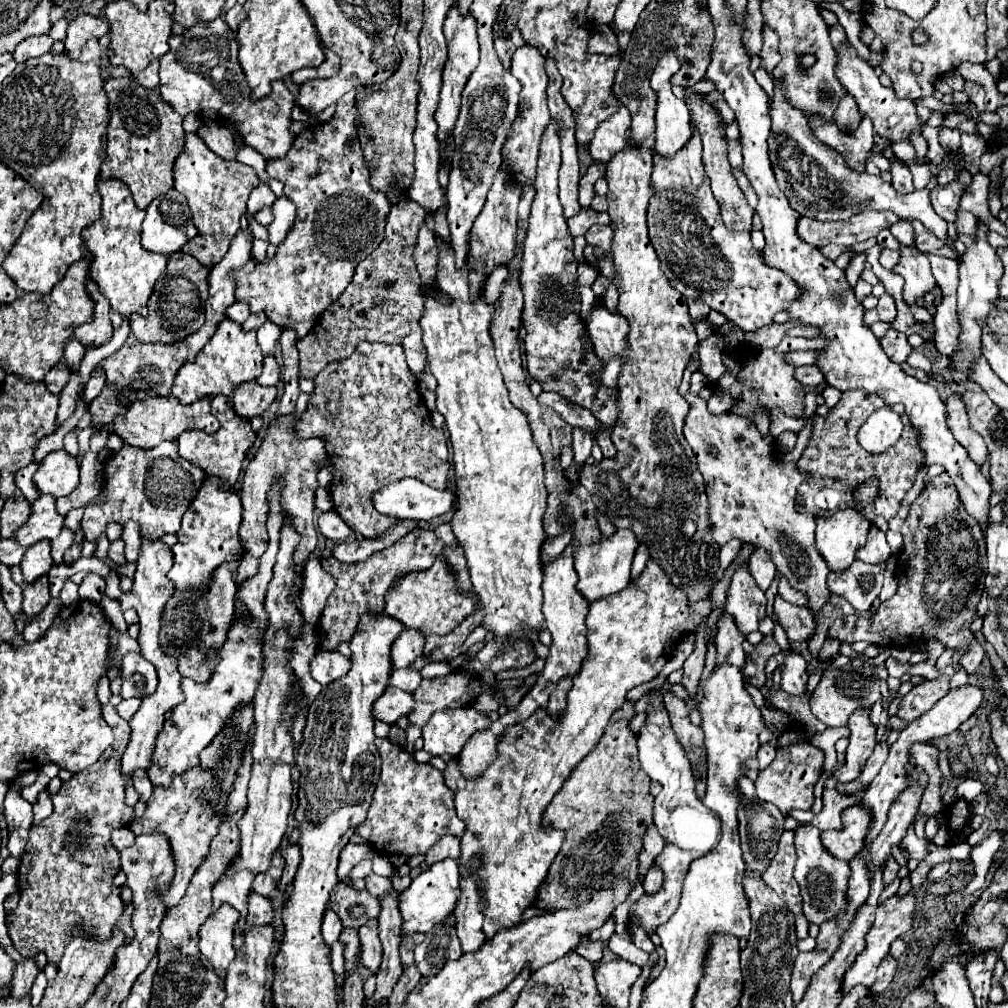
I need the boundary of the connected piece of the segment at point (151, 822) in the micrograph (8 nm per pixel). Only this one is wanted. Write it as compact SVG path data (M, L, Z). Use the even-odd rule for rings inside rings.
M195 765L187 769L185 773L171 777L169 787L163 787L163 785L155 787L151 799L147 801L145 815L133 825L129 825L135 835L165 833L171 839L171 847L175 855L175 875L169 893L163 897L167 899L165 903L167 907L177 905L177 901L183 897L183 893L187 891L187 885L199 867L201 857L209 853L209 843L219 831L219 821L223 819L223 813L219 813L219 817L211 813L211 809L215 809L215 797L219 797L219 793L215 793L215 789L219 789L219 783L221 781L215 781L213 773L203 773L203 769Z

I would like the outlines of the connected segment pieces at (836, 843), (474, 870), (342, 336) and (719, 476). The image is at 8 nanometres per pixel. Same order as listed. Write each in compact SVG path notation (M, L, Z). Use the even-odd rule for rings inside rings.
M851 805L841 813L841 829L823 831L823 845L835 857L849 861L853 859L863 847L871 825L871 809L863 805Z
M649 559L645 571L637 581L633 581L623 593L615 593L615 597L603 597L589 605L587 613L587 643L589 655L583 661L581 671L573 677L573 687L567 693L567 707L561 717L553 719L545 709L537 709L529 719L511 725L505 729L499 739L499 757L495 765L489 765L487 771L477 779L463 779L457 769L457 761L451 761L445 769L445 783L455 793L455 809L457 815L465 821L467 829L461 837L461 855L457 859L459 865L471 869L471 877L477 883L479 895L485 901L485 925L483 933L491 939L499 929L511 929L523 921L525 909L533 907L539 895L539 885L543 885L549 867L563 845L565 833L561 829L551 829L543 825L543 813L547 805L561 789L563 781L569 777L573 767L601 741L605 727L611 715L621 709L627 693L651 681L663 665L667 663L675 643L683 633L695 631L705 615L711 613L711 601L689 603L687 595L671 585L663 569Z
M403 199L391 207L387 215L385 237L379 247L367 255L355 269L353 281L347 289L333 301L319 317L311 333L299 339L299 363L301 377L315 379L315 375L329 365L331 361L347 359L359 341L379 341L395 343L405 349L407 363L413 375L423 373L425 369L425 347L421 341L423 329L419 317L423 311L423 297L419 289L419 271L415 269L415 237L419 235L421 225L425 223L425 209L415 205L411 199Z
M693 393L685 399L691 409L683 433L697 455L697 467L705 479L715 543L723 545L737 537L743 543L767 549L777 571L789 579L793 589L807 595L809 609L813 613L821 611L831 597L827 589L829 569L815 549L815 517L795 511L795 493L803 483L797 465L777 461L773 437L763 439L753 421L731 413L711 415L707 403Z

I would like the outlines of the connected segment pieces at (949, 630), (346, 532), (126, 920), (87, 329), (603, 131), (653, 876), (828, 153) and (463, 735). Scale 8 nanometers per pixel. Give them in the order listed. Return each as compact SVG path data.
M947 473L929 479L923 493L913 501L901 535L905 543L895 569L899 579L897 593L881 603L871 617L839 617L827 631L827 637L837 637L841 643L871 641L879 647L905 647L911 641L923 643L937 639L945 649L965 649L965 653L959 655L959 663L967 675L975 673L987 655L971 631L971 623L977 617L977 603L985 589L985 539L979 523L963 509Z
M337 511L321 513L321 517L317 521L317 527L321 529L321 533L327 539L335 539L335 541L343 541L343 539L349 539L353 535L353 531L345 525L345 521L341 521Z
M131 902L126 904L123 915L116 923L116 926L127 935L129 941L131 941L131 939L134 937L134 931L131 924L133 910L134 907Z
M93 289L89 291L89 295L95 301L95 313L93 313L93 321L89 325L79 325L73 333L73 337L83 345L83 347L99 347L107 341L111 341L113 337L113 325L109 319L109 301L107 297L103 297L101 291Z
M619 101L617 113L613 113L609 117L609 121L601 123L599 129L595 131L595 137L589 145L593 159L607 163L609 157L613 157L613 153L619 151L619 147L625 145L627 131L629 131L629 113Z
M651 865L643 879L643 889L645 889L645 893L657 893L659 885L663 885L663 871L659 867Z
M775 83L775 99L771 109L771 137L769 137L769 153L773 171L779 187L785 191L793 209L801 215L817 219L817 221L841 221L857 215L859 211L893 211L899 219L919 219L927 229L935 231L941 241L947 241L947 221L939 217L929 201L929 191L913 191L913 193L897 193L891 183L885 183L881 177L859 173L849 169L843 157L835 153L829 145L823 145L811 133L807 119L799 113L791 103L783 97L779 85Z
M473 707L437 711L423 727L423 749L431 755L449 753L451 757L457 757L465 741L473 733L485 731L489 725L491 719L477 713Z

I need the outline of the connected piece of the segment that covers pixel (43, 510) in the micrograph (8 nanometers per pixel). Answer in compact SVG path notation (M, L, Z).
M43 495L31 505L31 517L29 517L27 525L23 525L15 533L15 541L19 545L31 547L31 545L39 543L41 539L55 539L61 533L65 517L61 513L57 513L55 503L57 503L55 497Z

